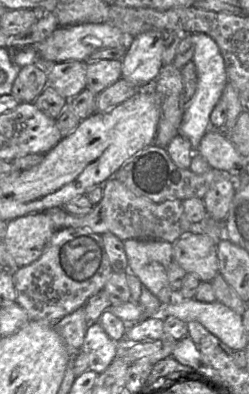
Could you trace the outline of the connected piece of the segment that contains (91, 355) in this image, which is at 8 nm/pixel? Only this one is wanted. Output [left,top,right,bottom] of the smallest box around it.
[80,322,120,374]

